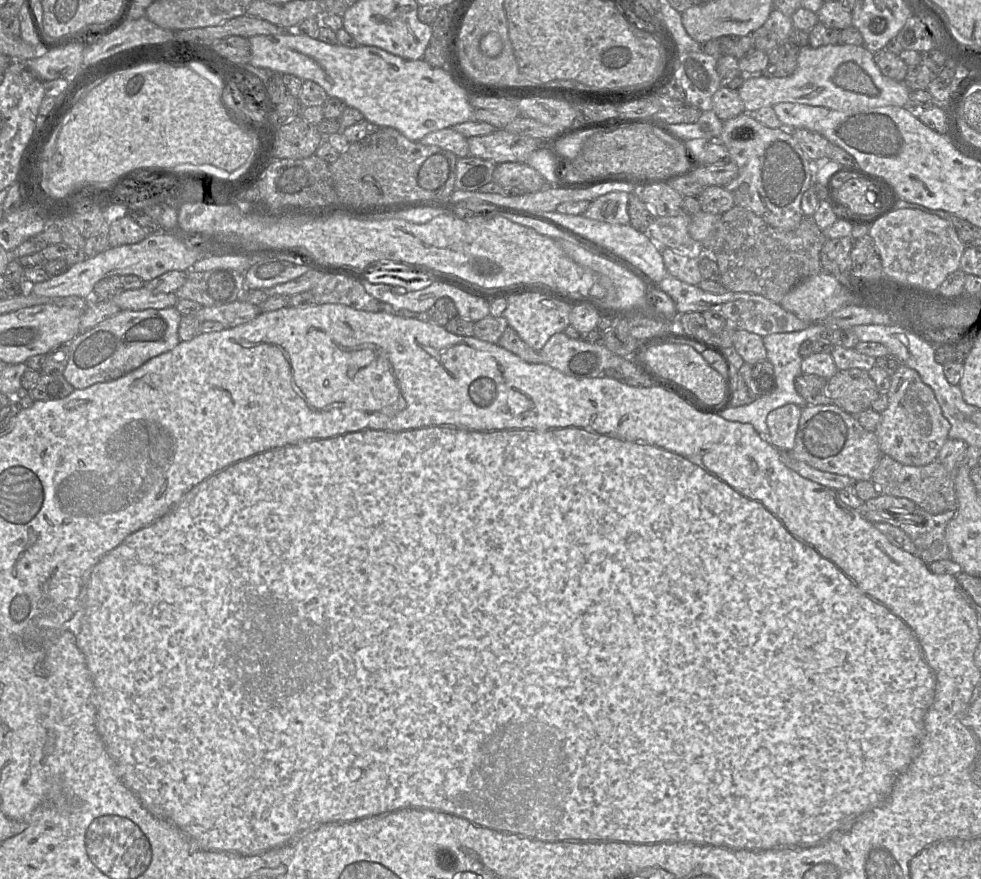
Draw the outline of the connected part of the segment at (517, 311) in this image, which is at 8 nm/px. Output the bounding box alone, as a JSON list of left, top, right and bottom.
[501,293,570,351]

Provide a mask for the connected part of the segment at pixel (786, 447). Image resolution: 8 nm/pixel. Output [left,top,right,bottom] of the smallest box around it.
[767,403,801,452]

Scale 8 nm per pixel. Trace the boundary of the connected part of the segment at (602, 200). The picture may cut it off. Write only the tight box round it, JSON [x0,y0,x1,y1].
[585,191,629,224]

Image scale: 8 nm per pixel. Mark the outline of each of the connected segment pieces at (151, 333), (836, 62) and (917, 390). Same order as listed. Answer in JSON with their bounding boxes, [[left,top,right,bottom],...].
[[63,307,182,389],[738,43,911,113],[874,365,951,466]]

